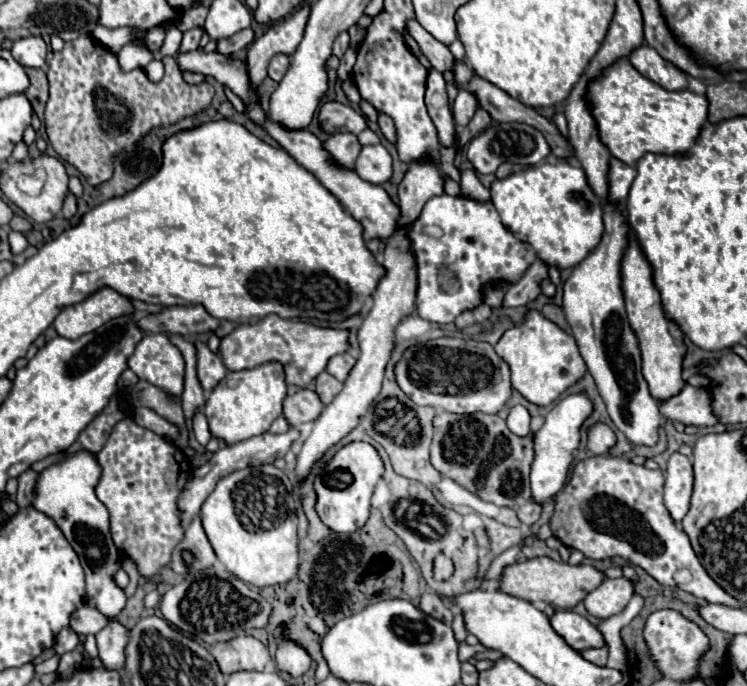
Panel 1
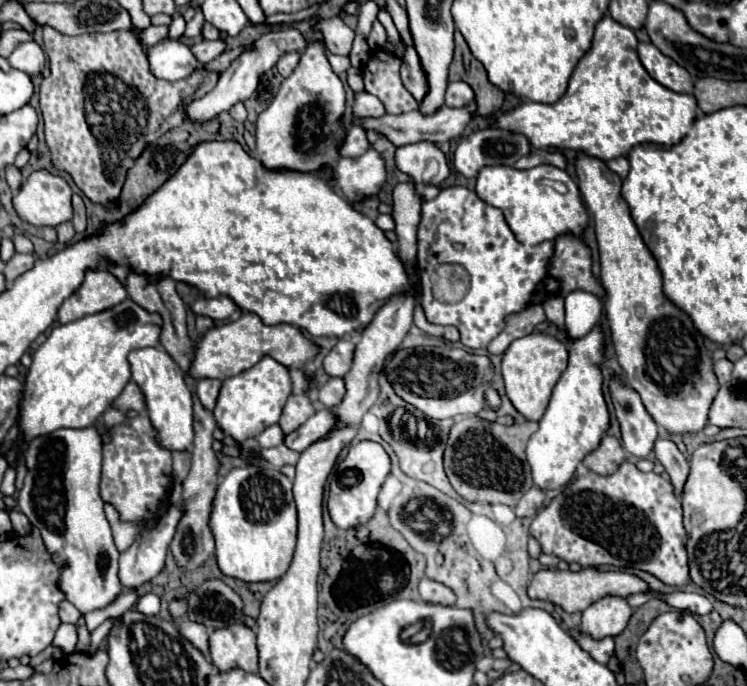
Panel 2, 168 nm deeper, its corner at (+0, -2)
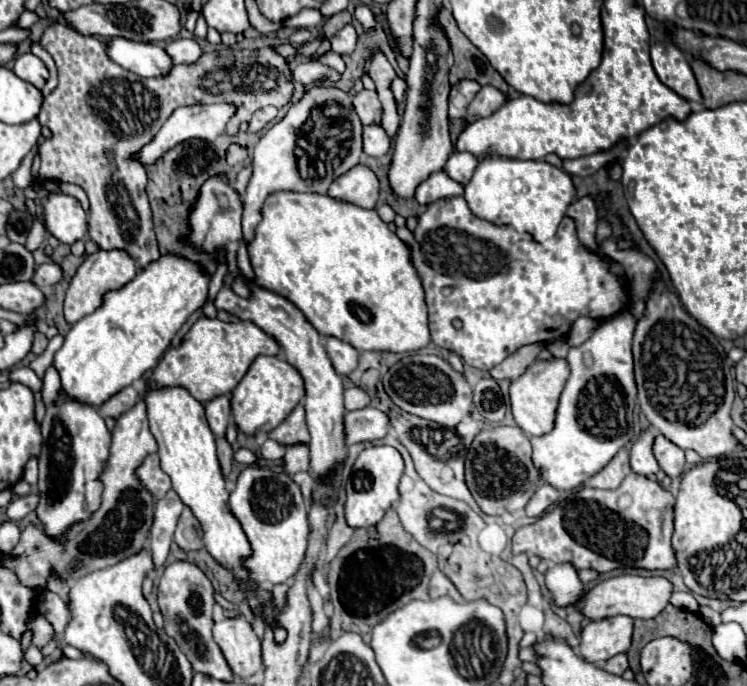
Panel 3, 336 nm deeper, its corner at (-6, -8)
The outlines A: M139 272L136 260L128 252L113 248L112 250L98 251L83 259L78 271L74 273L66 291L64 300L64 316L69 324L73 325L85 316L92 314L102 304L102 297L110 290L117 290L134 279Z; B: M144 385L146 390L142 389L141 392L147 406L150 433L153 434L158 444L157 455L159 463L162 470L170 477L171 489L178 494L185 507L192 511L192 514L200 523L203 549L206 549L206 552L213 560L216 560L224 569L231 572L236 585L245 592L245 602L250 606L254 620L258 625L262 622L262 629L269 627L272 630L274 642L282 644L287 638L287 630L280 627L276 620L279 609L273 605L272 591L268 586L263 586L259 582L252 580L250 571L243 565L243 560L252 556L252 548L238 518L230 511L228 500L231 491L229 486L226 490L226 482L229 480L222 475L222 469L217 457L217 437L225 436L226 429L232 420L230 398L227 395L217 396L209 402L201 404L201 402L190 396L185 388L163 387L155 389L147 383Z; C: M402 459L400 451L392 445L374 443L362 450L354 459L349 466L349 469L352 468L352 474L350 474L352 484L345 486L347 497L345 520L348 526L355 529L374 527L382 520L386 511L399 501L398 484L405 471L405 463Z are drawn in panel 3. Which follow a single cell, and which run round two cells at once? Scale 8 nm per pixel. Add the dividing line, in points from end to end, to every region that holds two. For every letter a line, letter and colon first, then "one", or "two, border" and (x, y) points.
A: one
B: two, border (204, 404), (206, 421), (211, 432), (216, 437)
C: one

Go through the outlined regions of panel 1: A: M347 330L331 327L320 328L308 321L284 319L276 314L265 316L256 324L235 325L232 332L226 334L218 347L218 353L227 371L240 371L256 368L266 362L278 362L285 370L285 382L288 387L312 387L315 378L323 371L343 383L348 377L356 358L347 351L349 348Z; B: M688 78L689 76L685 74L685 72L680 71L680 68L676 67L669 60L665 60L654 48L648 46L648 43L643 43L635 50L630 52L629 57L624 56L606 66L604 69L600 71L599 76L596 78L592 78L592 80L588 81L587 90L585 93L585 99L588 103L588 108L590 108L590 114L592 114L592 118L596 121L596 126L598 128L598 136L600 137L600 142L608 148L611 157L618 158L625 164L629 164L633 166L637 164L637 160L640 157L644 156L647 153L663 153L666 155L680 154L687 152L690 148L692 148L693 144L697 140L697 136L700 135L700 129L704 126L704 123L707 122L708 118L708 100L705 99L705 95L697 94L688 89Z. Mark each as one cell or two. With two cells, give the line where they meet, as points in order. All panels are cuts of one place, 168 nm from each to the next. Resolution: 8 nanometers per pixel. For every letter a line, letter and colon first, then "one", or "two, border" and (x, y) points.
A: two, border (346, 351), (336, 353), (325, 365), (325, 370)
B: two, border (629, 57), (629, 61), (643, 75), (662, 87), (671, 90), (687, 89)

